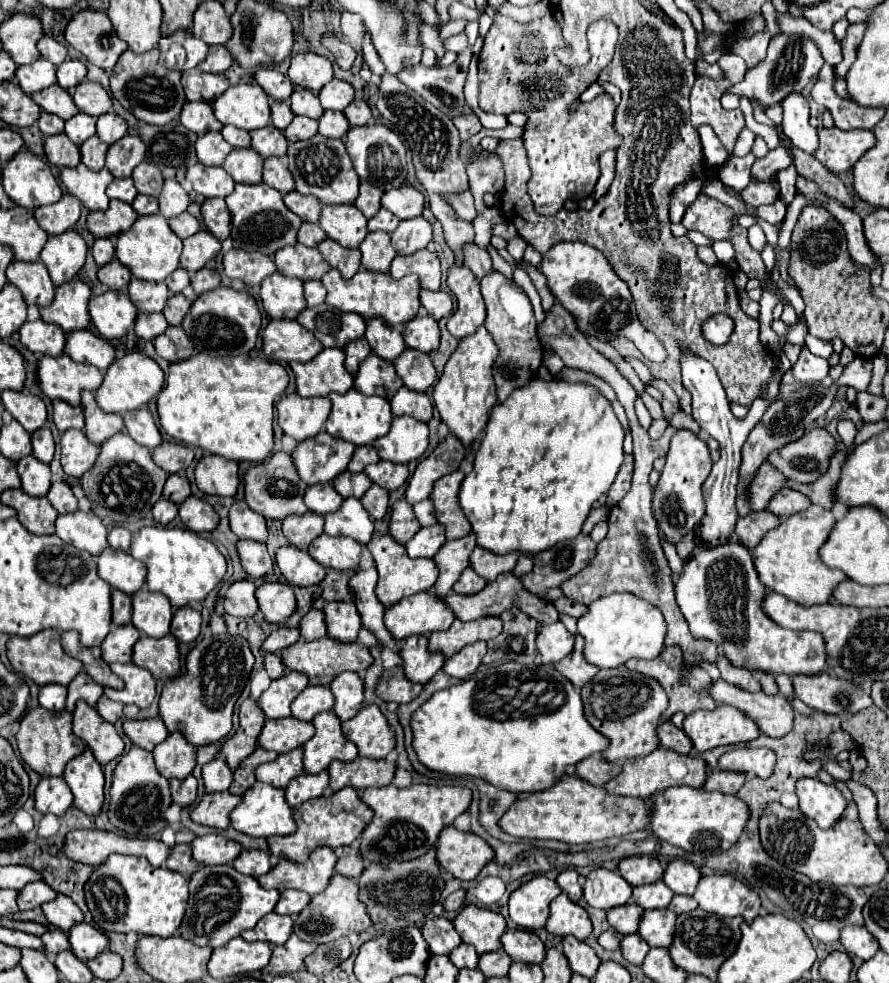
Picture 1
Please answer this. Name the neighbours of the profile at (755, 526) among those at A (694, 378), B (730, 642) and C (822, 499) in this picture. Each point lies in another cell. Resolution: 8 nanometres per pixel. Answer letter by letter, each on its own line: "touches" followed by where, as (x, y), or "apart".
A: touches (734, 527)
B: touches (741, 543)
C: apart

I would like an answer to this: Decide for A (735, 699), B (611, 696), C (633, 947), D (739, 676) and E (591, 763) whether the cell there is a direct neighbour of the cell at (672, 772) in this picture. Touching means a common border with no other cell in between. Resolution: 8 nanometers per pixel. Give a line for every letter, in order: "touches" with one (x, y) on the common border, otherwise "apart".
A: apart
B: touches (639, 757)
C: apart
D: apart
E: touches (612, 777)

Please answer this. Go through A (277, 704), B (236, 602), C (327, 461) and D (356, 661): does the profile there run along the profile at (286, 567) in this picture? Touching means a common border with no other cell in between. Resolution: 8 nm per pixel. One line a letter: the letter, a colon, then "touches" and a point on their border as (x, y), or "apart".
A: apart
B: apart
C: apart
D: apart

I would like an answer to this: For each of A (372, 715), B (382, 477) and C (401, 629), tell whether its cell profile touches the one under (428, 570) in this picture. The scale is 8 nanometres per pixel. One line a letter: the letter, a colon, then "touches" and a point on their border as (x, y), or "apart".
A: apart
B: apart
C: touches (408, 597)

